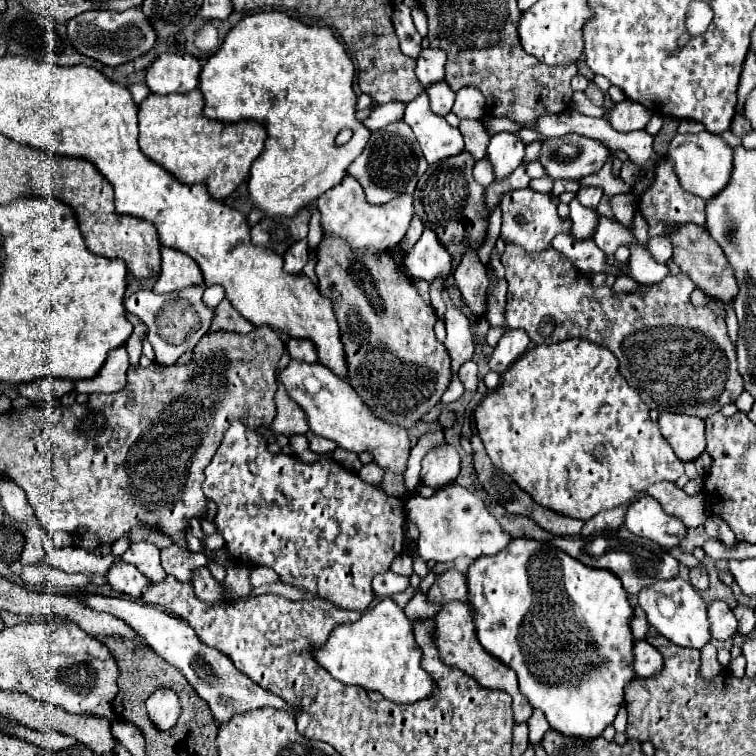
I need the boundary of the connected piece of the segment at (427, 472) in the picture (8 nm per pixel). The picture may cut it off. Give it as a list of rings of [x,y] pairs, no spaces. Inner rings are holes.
[[[453,447],[429,451],[421,463],[421,483],[433,489],[451,485],[459,475],[459,455]]]

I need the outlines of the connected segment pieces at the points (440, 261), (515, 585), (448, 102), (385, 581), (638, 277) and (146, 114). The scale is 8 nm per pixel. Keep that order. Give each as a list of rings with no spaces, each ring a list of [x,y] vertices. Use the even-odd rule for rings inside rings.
[[[425,229],[421,239],[407,253],[405,267],[409,277],[419,277],[427,283],[441,279],[445,283],[451,273],[451,253],[443,249],[439,237],[435,237],[431,229]]]
[[[523,537],[523,539],[511,539],[507,549],[503,549],[497,555],[475,559],[473,565],[467,571],[467,587],[469,587],[469,593],[471,593],[471,605],[477,611],[475,613],[475,625],[477,625],[477,635],[479,635],[481,645],[487,649],[487,653],[491,653],[493,657],[497,657],[501,663],[505,663],[507,667],[511,667],[517,673],[519,689],[527,697],[531,707],[543,711],[543,715],[545,715],[547,723],[551,725],[551,729],[563,733],[565,737],[583,737],[583,739],[601,737],[603,731],[609,725],[613,725],[613,719],[619,713],[619,707],[625,703],[625,685],[635,679],[635,671],[633,671],[633,635],[631,635],[633,607],[629,603],[629,595],[623,589],[619,577],[615,577],[615,573],[605,571],[605,569],[587,567],[581,561],[575,561],[573,557],[569,557],[567,553],[559,551],[557,547],[553,547],[549,543],[533,541],[533,539]],[[525,641],[529,641],[529,651],[523,651]]]
[[[437,81],[435,85],[427,85],[425,89],[427,89],[427,97],[431,101],[433,113],[447,115],[455,101],[455,93],[451,91],[451,87],[445,81]]]
[[[387,571],[385,575],[377,575],[373,579],[373,591],[377,597],[391,597],[393,593],[403,593],[410,585],[410,579],[407,576],[393,575]]]
[[[631,247],[627,275],[641,285],[655,285],[655,283],[661,283],[669,275],[669,269],[667,265],[657,263],[647,249]]]
[[[199,89],[185,95],[149,93],[139,105],[139,147],[143,155],[163,165],[185,185],[205,181],[207,187],[215,191],[215,199],[231,195],[249,177],[249,167],[263,151],[265,137],[265,127],[255,121],[227,125],[207,119],[203,115],[203,95]]]

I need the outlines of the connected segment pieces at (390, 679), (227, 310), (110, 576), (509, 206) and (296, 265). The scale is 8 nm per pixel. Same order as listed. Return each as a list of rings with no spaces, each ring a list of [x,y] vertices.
[[[383,599],[373,611],[365,611],[359,621],[335,627],[325,647],[315,651],[315,659],[337,681],[379,691],[385,699],[399,705],[417,703],[437,691],[437,683],[421,667],[423,651],[415,641],[413,623],[391,599]]]
[[[223,299],[223,301],[217,305],[217,309],[215,309],[215,319],[213,319],[213,323],[211,323],[209,333],[215,333],[215,331],[219,331],[219,329],[231,329],[231,331],[237,331],[237,333],[247,335],[247,333],[251,333],[255,327],[253,327],[251,321],[247,321],[241,313],[237,313],[227,299]]]
[[[123,561],[113,563],[111,569],[107,571],[105,579],[113,587],[113,591],[135,597],[135,599],[141,599],[143,589],[147,589],[147,585],[151,585],[147,581],[147,577],[135,569],[135,565],[129,565]]]
[[[519,189],[503,195],[501,199],[501,211],[503,211],[503,223],[501,223],[501,239],[509,245],[523,247],[529,255],[541,253],[543,249],[551,247],[551,241],[559,233],[571,233],[573,221],[569,217],[559,217],[555,203],[549,199],[547,193],[537,193],[531,189]]]
[[[297,241],[295,245],[289,247],[289,251],[283,255],[285,259],[285,271],[291,273],[291,275],[303,275],[303,267],[307,265],[309,261],[309,255],[307,255],[307,241]]]

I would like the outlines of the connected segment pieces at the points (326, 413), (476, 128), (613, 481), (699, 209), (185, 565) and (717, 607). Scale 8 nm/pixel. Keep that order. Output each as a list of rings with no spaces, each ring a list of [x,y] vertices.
[[[291,359],[289,365],[277,373],[277,383],[283,385],[287,395],[303,409],[309,429],[315,435],[331,439],[339,447],[353,453],[361,453],[365,449],[371,451],[375,455],[375,461],[385,471],[403,473],[407,469],[407,455],[411,449],[407,431],[399,429],[397,425],[387,425],[385,421],[375,419],[373,413],[359,399],[355,389],[345,379],[335,377],[335,373],[331,373],[331,369],[327,369],[325,365],[309,365]]]
[[[463,119],[459,125],[459,131],[465,137],[465,151],[469,151],[475,161],[481,161],[487,153],[487,141],[491,139],[483,123],[475,119]]]
[[[569,339],[569,341],[555,343],[555,345],[539,345],[539,347],[529,349],[523,357],[519,357],[519,361],[515,361],[503,373],[503,379],[501,379],[499,387],[489,391],[489,395],[483,399],[483,403],[475,409],[475,425],[477,425],[479,437],[485,445],[485,451],[489,453],[493,465],[497,469],[511,475],[511,479],[523,491],[527,491],[533,497],[533,501],[537,501],[539,505],[545,505],[547,509],[553,509],[557,513],[563,513],[567,517],[575,517],[575,519],[581,519],[581,521],[589,521],[599,511],[615,509],[615,507],[623,505],[625,501],[629,501],[637,493],[647,491],[651,485],[655,485],[659,481],[675,483],[683,475],[683,461],[679,461],[675,457],[675,453],[669,449],[667,441],[663,441],[663,437],[657,429],[657,423],[653,423],[649,419],[649,407],[639,399],[637,391],[633,391],[627,385],[627,381],[621,377],[619,363],[617,363],[615,355],[611,351],[607,351],[605,347],[595,345],[591,341],[583,341],[583,339]]]
[[[663,159],[655,169],[655,179],[653,179],[651,187],[639,199],[639,209],[645,215],[647,223],[649,223],[649,235],[651,237],[661,237],[675,225],[683,225],[683,223],[703,225],[705,223],[705,213],[703,213],[705,205],[703,203],[705,203],[703,199],[699,199],[699,197],[695,197],[695,195],[681,189],[679,179],[677,179],[677,175],[673,171],[673,163]]]
[[[175,545],[163,551],[163,569],[167,575],[173,575],[181,581],[190,581],[193,571],[206,565],[207,558],[202,553],[179,551]]]
[[[713,601],[707,605],[707,619],[711,625],[711,637],[713,639],[729,639],[737,631],[737,619],[733,617],[731,609],[723,601]]]

